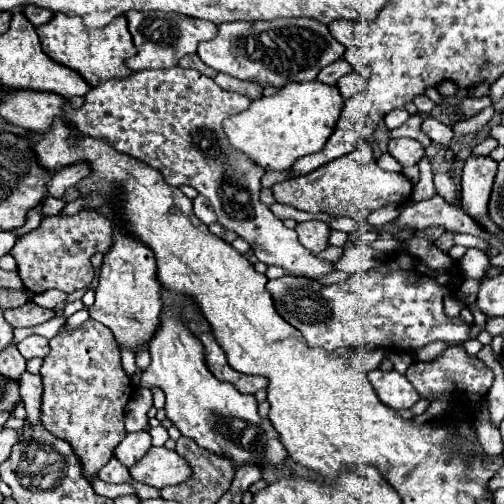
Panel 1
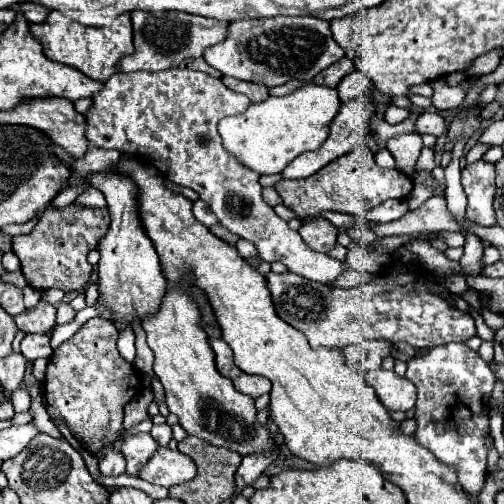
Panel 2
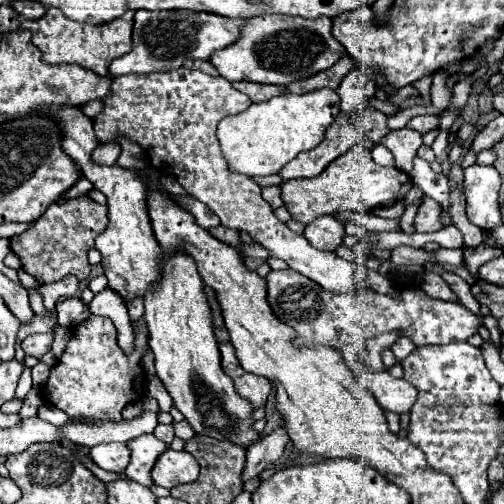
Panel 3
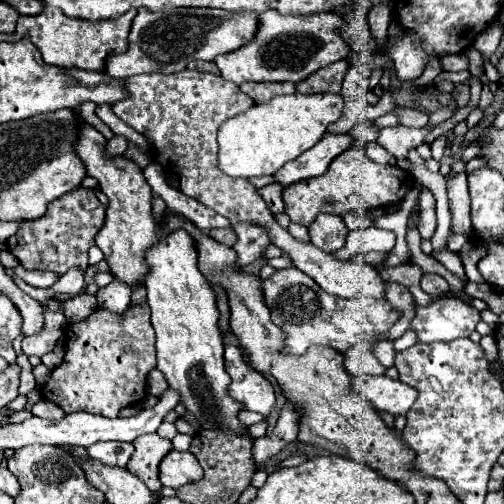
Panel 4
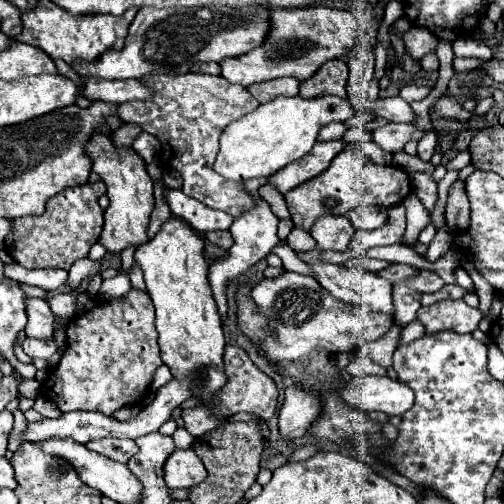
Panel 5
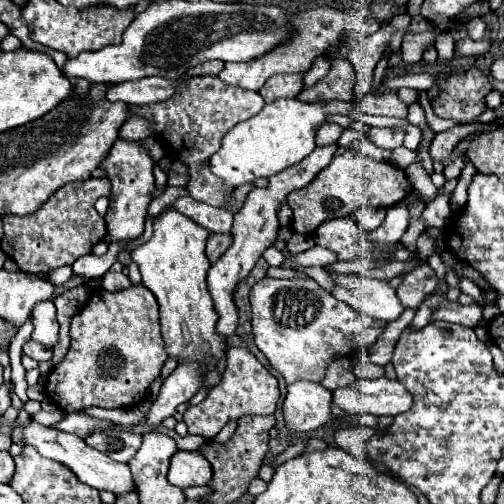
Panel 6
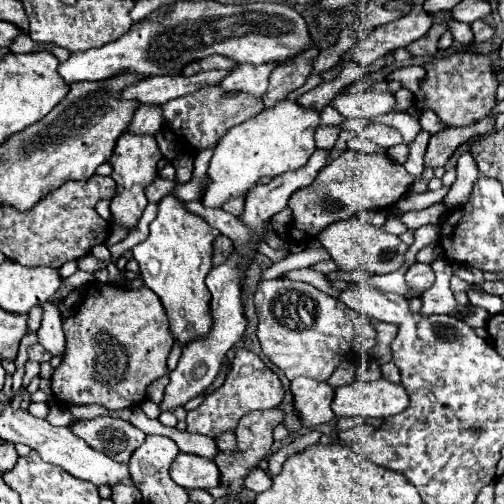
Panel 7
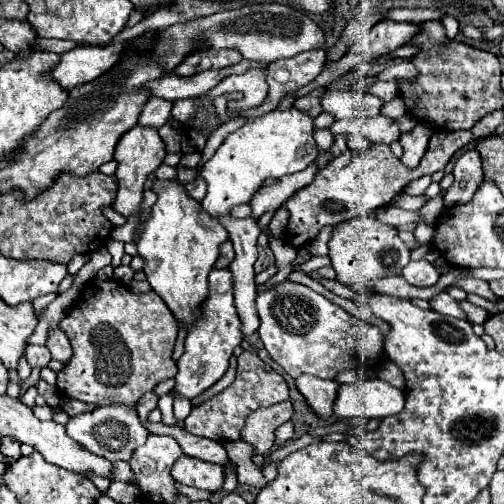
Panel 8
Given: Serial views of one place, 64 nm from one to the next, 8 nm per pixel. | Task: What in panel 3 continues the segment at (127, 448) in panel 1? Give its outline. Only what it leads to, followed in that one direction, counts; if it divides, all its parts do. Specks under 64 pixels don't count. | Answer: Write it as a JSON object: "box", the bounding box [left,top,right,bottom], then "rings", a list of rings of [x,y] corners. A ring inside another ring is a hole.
{"box":[124,434,168,486],"rings":[[[142,434],[134,440],[130,440],[126,446],[130,448],[132,456],[130,456],[130,464],[124,474],[130,480],[136,480],[144,486],[152,486],[152,478],[148,476],[148,472],[152,470],[156,456],[160,456],[164,452],[164,448],[168,448],[168,444],[158,440],[154,434]]]}

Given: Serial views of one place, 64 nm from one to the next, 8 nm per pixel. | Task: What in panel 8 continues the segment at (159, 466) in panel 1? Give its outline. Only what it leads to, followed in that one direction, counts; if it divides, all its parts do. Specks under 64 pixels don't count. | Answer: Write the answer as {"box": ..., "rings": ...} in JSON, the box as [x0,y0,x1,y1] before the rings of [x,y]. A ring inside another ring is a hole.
{"box":[172,456,224,492],"rings":[[[180,456],[172,466],[172,478],[186,486],[196,486],[200,490],[216,492],[224,482],[224,468],[220,464],[204,462],[190,456]]]}

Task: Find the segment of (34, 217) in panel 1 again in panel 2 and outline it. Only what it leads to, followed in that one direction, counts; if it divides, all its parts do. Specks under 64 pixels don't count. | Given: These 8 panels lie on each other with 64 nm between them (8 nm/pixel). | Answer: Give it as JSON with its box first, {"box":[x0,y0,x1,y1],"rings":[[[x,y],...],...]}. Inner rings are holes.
{"box":[2,218,38,236],"rings":[[[32,218],[32,220],[30,220],[30,222],[26,222],[26,224],[8,224],[8,226],[4,226],[2,230],[4,230],[4,234],[8,234],[8,236],[28,234],[28,232],[36,226],[36,222],[38,222],[38,218]]]}

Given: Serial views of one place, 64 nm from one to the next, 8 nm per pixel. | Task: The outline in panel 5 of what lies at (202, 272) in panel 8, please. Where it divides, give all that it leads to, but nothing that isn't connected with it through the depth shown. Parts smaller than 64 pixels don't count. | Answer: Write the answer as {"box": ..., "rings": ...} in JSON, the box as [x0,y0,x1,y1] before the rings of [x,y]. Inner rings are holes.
{"box":[134,216,226,406],"rings":[[[172,216],[162,230],[144,246],[140,246],[134,254],[136,264],[144,272],[146,290],[156,308],[156,332],[158,332],[158,346],[160,358],[170,368],[174,378],[190,378],[190,392],[192,398],[198,398],[198,406],[214,406],[216,392],[226,384],[224,374],[224,334],[222,334],[222,320],[212,296],[212,288],[208,282],[208,262],[204,260],[204,240],[200,234],[182,218]]]}

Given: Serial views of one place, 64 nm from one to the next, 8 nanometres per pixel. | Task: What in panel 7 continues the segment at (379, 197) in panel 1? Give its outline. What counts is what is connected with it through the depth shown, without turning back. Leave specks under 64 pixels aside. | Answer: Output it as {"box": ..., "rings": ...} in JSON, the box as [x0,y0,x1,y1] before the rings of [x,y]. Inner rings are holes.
{"box":[288,148,412,242],"rings":[[[348,148],[328,166],[324,166],[310,186],[290,196],[288,206],[294,218],[290,230],[292,240],[296,242],[312,240],[328,224],[356,216],[356,212],[360,210],[376,210],[376,208],[386,210],[394,206],[410,190],[410,186],[412,176],[408,176],[408,172],[398,162],[390,160],[384,154],[360,154]]]}

